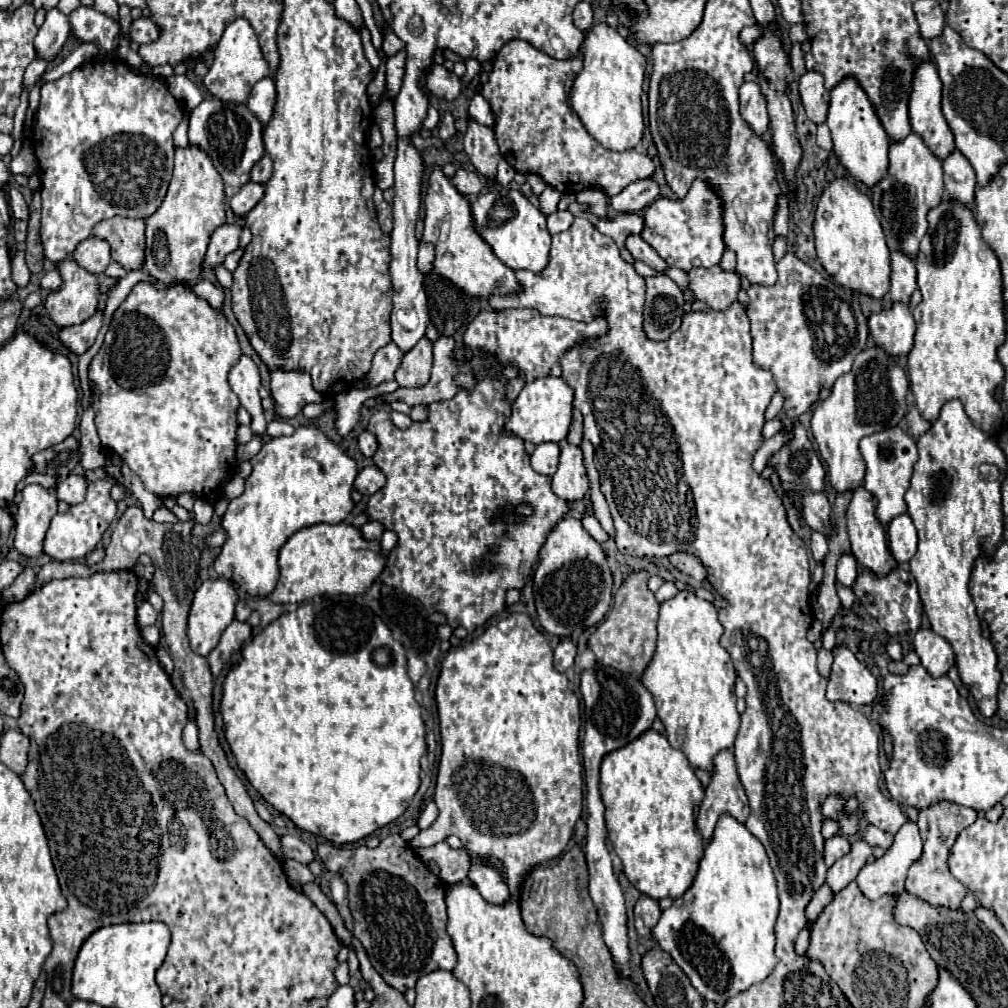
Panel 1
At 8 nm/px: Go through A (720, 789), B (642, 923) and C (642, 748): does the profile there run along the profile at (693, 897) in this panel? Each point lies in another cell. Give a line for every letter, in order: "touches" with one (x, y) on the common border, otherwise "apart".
A: touches (718, 820)
B: touches (654, 925)
C: touches (695, 875)

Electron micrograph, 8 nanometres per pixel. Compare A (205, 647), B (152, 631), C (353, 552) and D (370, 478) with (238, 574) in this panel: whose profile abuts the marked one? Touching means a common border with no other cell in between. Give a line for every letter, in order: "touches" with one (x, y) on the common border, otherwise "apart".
A: touches (232, 582)
B: apart
C: touches (289, 537)
D: touches (354, 479)

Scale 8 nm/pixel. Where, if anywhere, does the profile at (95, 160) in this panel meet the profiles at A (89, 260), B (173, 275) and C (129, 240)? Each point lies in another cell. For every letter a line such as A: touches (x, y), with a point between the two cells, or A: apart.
A: touches (80, 242)
B: touches (167, 186)
C: touches (113, 217)

